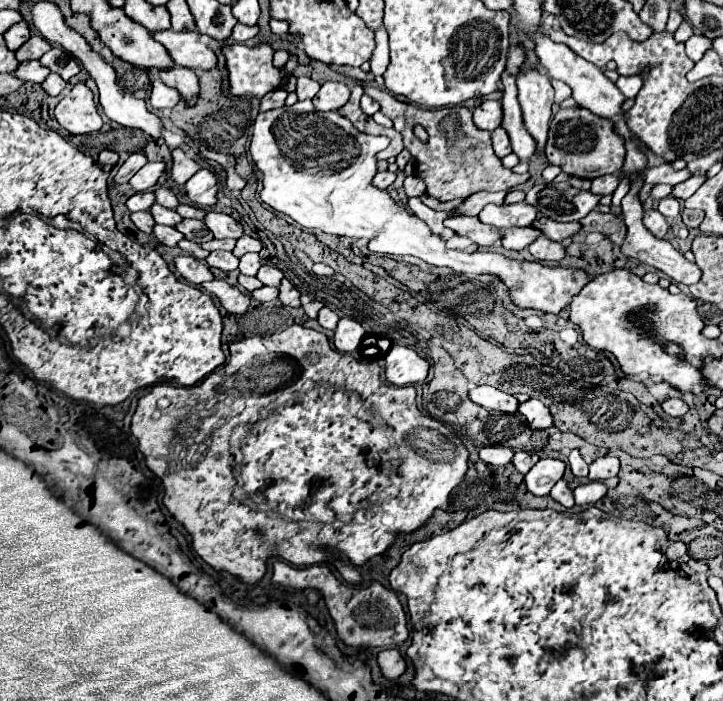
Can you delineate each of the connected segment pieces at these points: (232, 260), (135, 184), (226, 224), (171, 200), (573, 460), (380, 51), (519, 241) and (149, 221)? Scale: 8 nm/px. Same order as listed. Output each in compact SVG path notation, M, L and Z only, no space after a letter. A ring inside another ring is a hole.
M211 251L205 261L209 267L217 267L221 271L233 271L239 265L239 257L235 257L231 251Z
M147 163L147 165L143 165L133 177L131 177L131 187L135 189L135 191L149 191L149 189L153 189L155 185L157 185L157 179L161 177L161 173L165 171L165 163Z
M209 211L205 217L203 217L205 225L213 231L213 235L217 239L239 239L243 235L243 225L237 223L231 215L227 213L217 213L217 211Z
M157 187L157 189L155 189L155 195L157 195L157 203L159 203L159 205L163 205L163 207L167 207L167 209L177 209L179 201L177 201L177 197L175 197L169 189Z
M573 449L571 455L569 455L569 465L571 465L571 471L575 477L587 477L589 473L589 465L583 461L579 449Z
M381 25L377 31L375 31L375 41L377 41L377 47L373 51L373 57L371 57L371 71L375 73L375 77L383 75L387 65L389 65L389 45L387 45L387 31L385 27Z
M509 227L501 231L501 243L505 249L525 249L541 233L533 227Z
M137 211L137 213L131 213L131 221L133 221L135 227L141 229L143 233L147 233L147 235L153 233L155 221L153 221L153 217L151 217L149 211Z

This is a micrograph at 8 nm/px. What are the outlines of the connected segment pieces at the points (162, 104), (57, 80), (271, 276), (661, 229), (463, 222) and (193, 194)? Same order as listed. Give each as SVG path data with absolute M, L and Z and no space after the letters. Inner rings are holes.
M155 79L149 101L155 109L173 109L181 101L181 97L177 89L171 89L165 83L161 83L161 79Z
M51 73L41 85L43 85L43 89L45 89L49 95L59 95L59 93L65 89L67 83L65 83L57 73Z
M263 265L257 273L257 277L265 283L265 285L271 285L271 287L279 287L281 279L283 279L283 271L279 271L277 267L269 267L269 265Z
M651 209L651 211L645 211L645 217L643 217L643 223L647 225L647 229L651 233L655 233L655 237L665 237L667 229L669 229L669 223L667 219L657 211L657 209Z
M449 217L445 219L445 227L455 231L457 235L469 237L477 245L493 245L499 241L499 229L491 229L489 225L483 225L477 217Z
M209 169L197 171L185 183L185 191L187 197L201 207L213 207L217 203L217 179Z

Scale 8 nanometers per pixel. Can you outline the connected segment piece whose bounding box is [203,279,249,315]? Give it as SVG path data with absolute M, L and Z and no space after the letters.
M213 279L213 281L207 281L203 285L203 289L211 295L215 295L219 299L219 303L233 315L243 315L249 307L249 295L239 291L237 287L229 285L227 281L221 281L221 279Z

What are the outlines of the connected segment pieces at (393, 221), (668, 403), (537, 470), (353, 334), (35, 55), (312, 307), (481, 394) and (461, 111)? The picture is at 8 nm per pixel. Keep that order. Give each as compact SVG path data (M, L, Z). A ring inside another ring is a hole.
M297 101L293 107L281 107L273 111L259 113L257 121L253 123L253 137L249 145L249 153L253 157L255 167L263 173L263 189L259 193L261 201L269 205L273 211L289 215L301 227L315 227L331 235L343 237L365 237L369 239L369 251L379 255L413 255L423 259L435 267L451 267L459 273L473 273L473 275L495 275L499 277L511 295L511 301L519 309L537 309L543 313L561 313L569 307L571 299L589 283L589 273L579 267L549 267L537 261L519 261L509 259L495 251L457 251L449 249L447 241L435 233L415 217L405 205L399 205L387 191L377 189L371 181L377 173L377 153L389 145L389 137L375 137L367 135L353 127L353 123L341 117L337 111L321 113L313 107L313 103Z
M671 397L671 399L665 399L661 405L663 405L665 413L667 413L667 415L671 415L671 417L683 417L683 415L689 411L687 403L685 403L683 399L679 399L679 397Z
M541 459L525 475L527 489L533 495L537 495L537 497L549 495L551 487L563 477L563 471L565 471L565 463L563 461L559 461L559 459Z
M343 317L335 329L333 343L341 353L349 353L359 347L363 337L365 337L365 329L361 327L361 323L357 323L351 317Z
M33 35L17 53L19 61L27 61L27 59L41 59L41 55L45 55L51 49L49 41L43 41L41 35Z
M301 295L301 307L309 315L309 319L317 319L317 313L323 307L323 303L317 301L317 299L313 299L313 297L309 297L309 295Z
M477 385L477 387L473 387L469 391L469 397L475 403L479 403L479 405L483 405L487 409L501 411L501 413L515 413L517 407L519 407L519 401L513 395L509 395L509 393L501 391L501 389L495 389L491 385Z
M363 85L363 91L381 105L381 113L393 119L393 127L403 133L405 149L417 159L415 175L419 175L427 185L427 195L439 201L453 201L457 197L469 197L477 191L509 191L529 179L529 173L515 175L511 169L501 165L501 159L491 147L491 133L481 131L473 125L471 111L467 107L443 107L443 109L419 109L411 103L395 99L391 93ZM421 125L429 139L423 143L415 137L413 127Z

